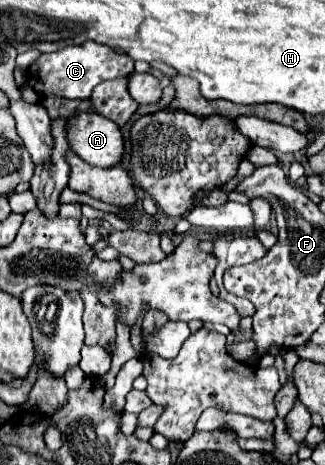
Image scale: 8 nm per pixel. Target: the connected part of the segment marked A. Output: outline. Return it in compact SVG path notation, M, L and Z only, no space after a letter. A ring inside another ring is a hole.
M80 112L76 118L68 118L68 142L70 148L88 164L100 168L120 166L124 160L124 138L112 120Z

